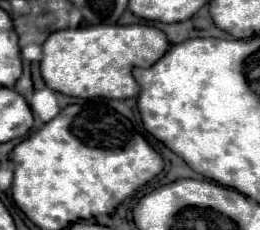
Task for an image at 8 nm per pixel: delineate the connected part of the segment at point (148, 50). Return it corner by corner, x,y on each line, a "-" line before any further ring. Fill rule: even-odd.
88,25
62,29
54,31
42,45
44,57
40,69
46,85
58,93
84,99
130,99
140,93
132,69
154,65
168,49
166,35
152,25

